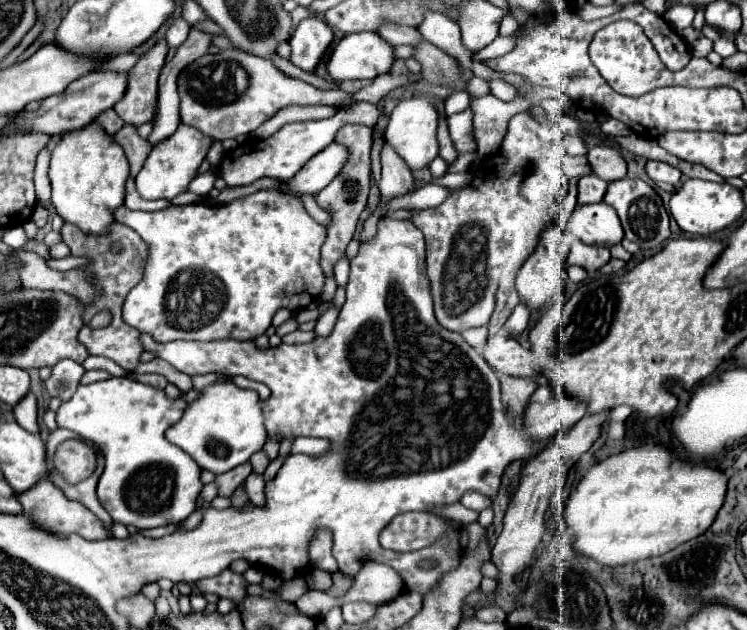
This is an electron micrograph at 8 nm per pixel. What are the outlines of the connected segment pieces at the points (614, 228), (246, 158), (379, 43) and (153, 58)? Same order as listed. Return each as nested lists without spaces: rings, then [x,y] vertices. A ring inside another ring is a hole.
[[[604,202],[576,206],[570,220],[566,222],[566,230],[590,246],[612,248],[624,238],[618,214]]]
[[[356,102],[344,110],[338,110],[332,118],[326,118],[326,120],[290,122],[290,124],[282,126],[270,138],[248,140],[244,144],[240,144],[236,150],[226,152],[228,156],[224,154],[218,172],[226,180],[228,186],[246,186],[264,176],[272,176],[272,178],[280,178],[282,182],[288,182],[312,156],[316,156],[320,150],[324,150],[334,140],[334,134],[338,132],[338,128],[342,124],[356,122],[356,124],[366,124],[366,126],[374,128],[378,122],[378,116],[380,116],[380,112],[378,112],[376,104]]]
[[[354,32],[354,34],[346,34],[344,38],[340,38],[332,44],[330,56],[326,60],[326,72],[336,82],[354,80],[354,78],[372,80],[380,74],[386,74],[390,70],[392,62],[394,62],[392,46],[386,44],[386,40],[382,40],[376,32]]]
[[[160,38],[152,48],[148,48],[142,58],[128,70],[126,92],[120,102],[114,104],[114,112],[126,122],[140,126],[150,122],[156,110],[158,96],[158,74],[164,66],[168,52],[166,38]]]

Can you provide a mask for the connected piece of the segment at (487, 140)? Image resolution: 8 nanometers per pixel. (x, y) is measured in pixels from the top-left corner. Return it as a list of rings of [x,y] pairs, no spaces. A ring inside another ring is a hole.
[[[494,96],[476,98],[472,102],[472,108],[474,108],[473,126],[478,128],[476,142],[478,142],[480,154],[484,154],[484,156],[494,154],[502,144],[508,120],[514,114],[528,110],[530,104],[532,104],[532,98],[516,98],[512,102],[502,102]]]

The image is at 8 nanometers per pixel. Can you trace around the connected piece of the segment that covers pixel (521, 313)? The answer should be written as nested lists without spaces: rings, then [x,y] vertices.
[[[520,300],[520,304],[514,308],[512,316],[508,318],[508,322],[504,324],[504,330],[514,336],[514,334],[520,334],[526,326],[528,326],[528,320],[530,320],[530,308],[524,306],[524,302]]]

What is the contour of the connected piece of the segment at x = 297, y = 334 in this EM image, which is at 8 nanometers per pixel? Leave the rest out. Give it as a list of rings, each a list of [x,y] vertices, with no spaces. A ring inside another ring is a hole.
[[[294,330],[292,334],[284,336],[282,342],[284,344],[306,344],[306,342],[312,342],[316,338],[314,332],[302,332],[302,330]]]

